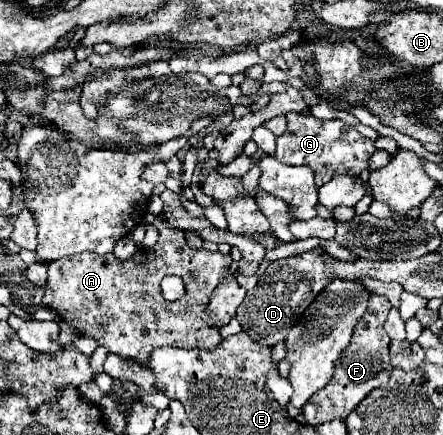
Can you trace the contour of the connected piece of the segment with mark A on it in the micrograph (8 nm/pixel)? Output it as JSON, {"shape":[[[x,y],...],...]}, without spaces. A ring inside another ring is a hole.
{"shape":[[[148,214],[146,222],[154,222],[154,226],[158,226],[160,238],[154,248],[138,250],[128,260],[120,260],[114,254],[98,256],[92,252],[54,260],[48,266],[48,282],[44,286],[42,304],[56,310],[58,316],[82,336],[96,338],[108,352],[136,362],[144,362],[144,358],[148,358],[148,354],[158,346],[216,348],[222,342],[220,332],[218,328],[204,326],[204,322],[200,322],[200,314],[204,314],[214,288],[224,278],[226,266],[232,264],[232,256],[208,252],[204,248],[190,248],[184,232],[180,228],[172,228],[164,218]],[[166,274],[186,277],[184,284],[188,302],[164,299],[160,292],[160,280]]]}

